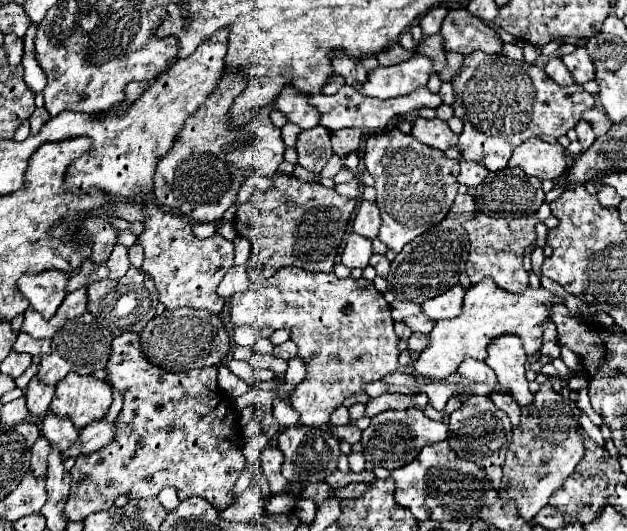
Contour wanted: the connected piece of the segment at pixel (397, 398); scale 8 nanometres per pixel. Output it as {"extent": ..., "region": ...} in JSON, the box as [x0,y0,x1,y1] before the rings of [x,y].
{"extent":[365,394,429,416],"region":[[[381,394],[373,400],[369,400],[365,416],[377,416],[385,410],[407,410],[407,408],[419,408],[425,410],[429,404],[427,394]]]}

